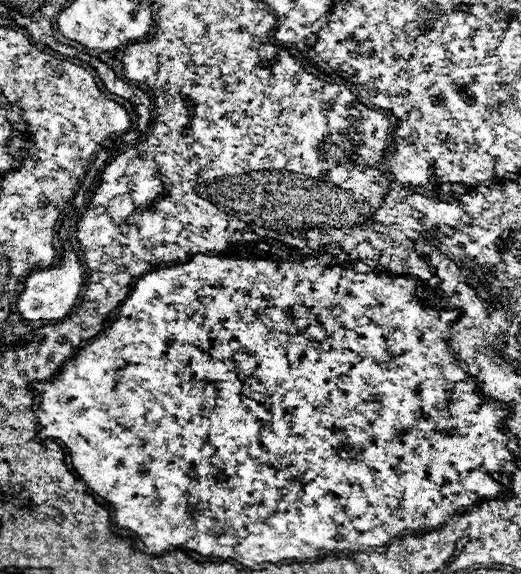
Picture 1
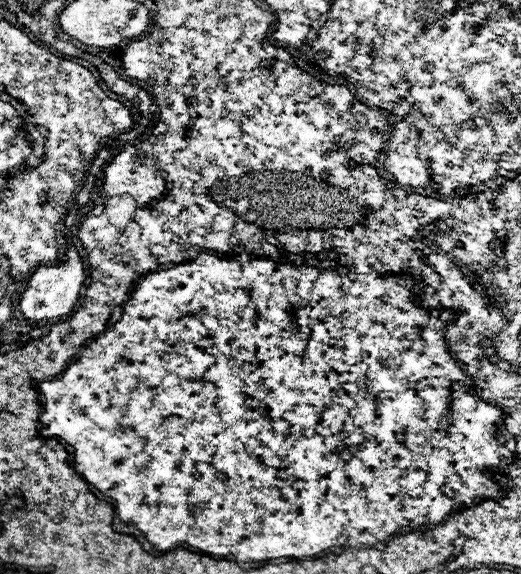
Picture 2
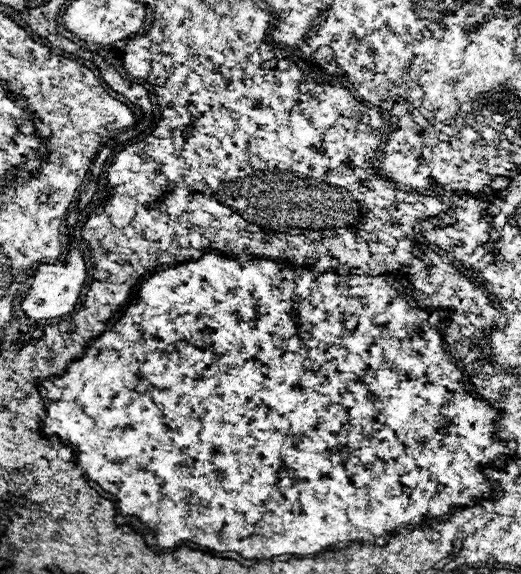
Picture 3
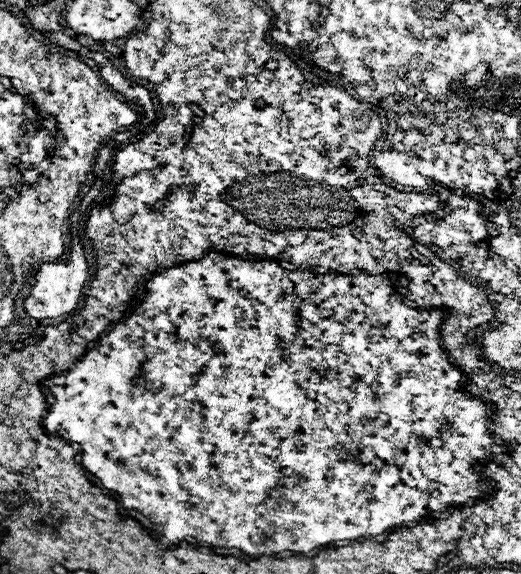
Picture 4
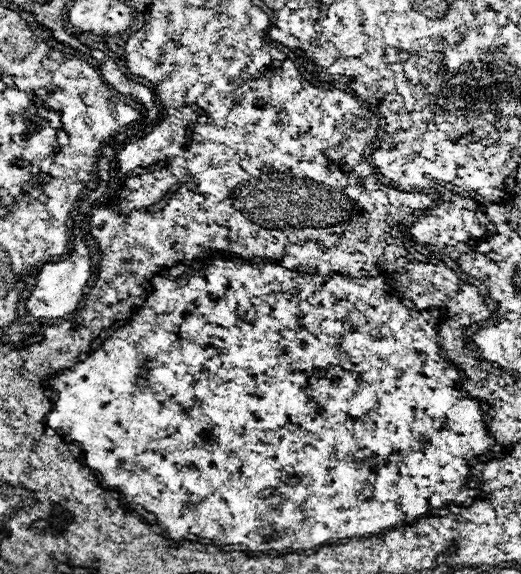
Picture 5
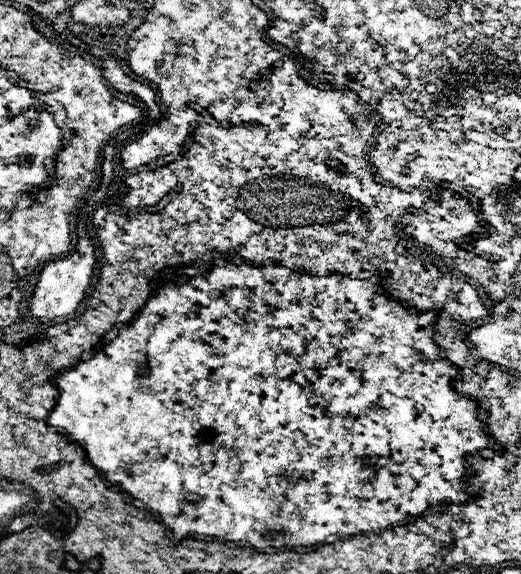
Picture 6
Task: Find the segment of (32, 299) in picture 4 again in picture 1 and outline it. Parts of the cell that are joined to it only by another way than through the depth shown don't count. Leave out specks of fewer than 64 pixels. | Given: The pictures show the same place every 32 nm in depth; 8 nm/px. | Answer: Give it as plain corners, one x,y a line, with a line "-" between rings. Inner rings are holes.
71,246
64,253
62,264
40,270
40,274
32,274
26,280
26,286
20,292
16,302
16,308
24,320
58,320
58,318
64,318
76,304
82,288
82,280
84,280
82,268

